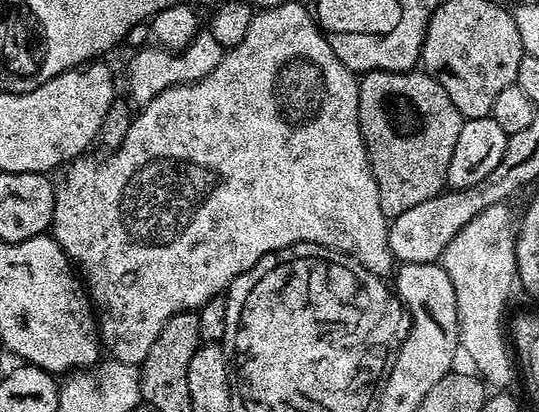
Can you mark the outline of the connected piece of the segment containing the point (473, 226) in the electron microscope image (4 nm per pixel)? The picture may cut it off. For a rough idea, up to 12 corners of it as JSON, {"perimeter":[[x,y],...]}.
{"perimeter":[[515,215],[467,221],[441,254],[457,337],[490,388],[513,379],[505,302]]}

